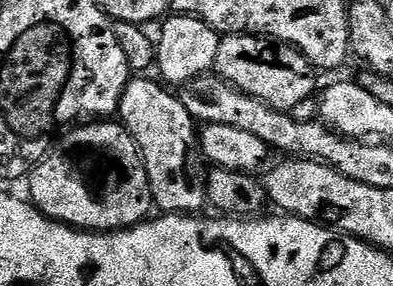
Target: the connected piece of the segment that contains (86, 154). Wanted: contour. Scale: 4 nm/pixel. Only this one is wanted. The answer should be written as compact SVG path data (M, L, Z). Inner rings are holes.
M120 121L86 122L89 122L86 126L77 124L66 129L54 141L45 159L29 171L28 197L47 217L79 230L104 232L138 226L150 217L155 203L135 140Z

